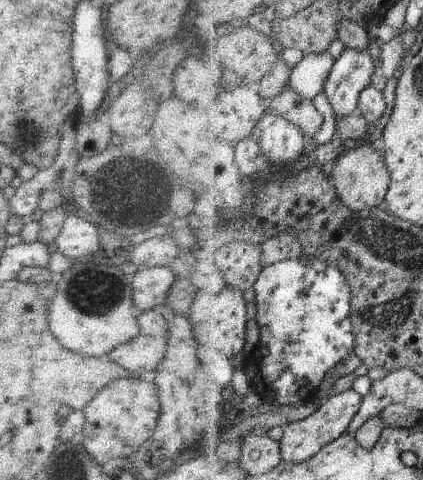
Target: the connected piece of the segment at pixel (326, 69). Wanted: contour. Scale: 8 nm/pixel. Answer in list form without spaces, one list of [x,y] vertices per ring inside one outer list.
[[[330,52],[308,54],[294,68],[291,75],[291,86],[303,96],[316,99],[325,93],[328,78],[331,76],[337,59]]]

